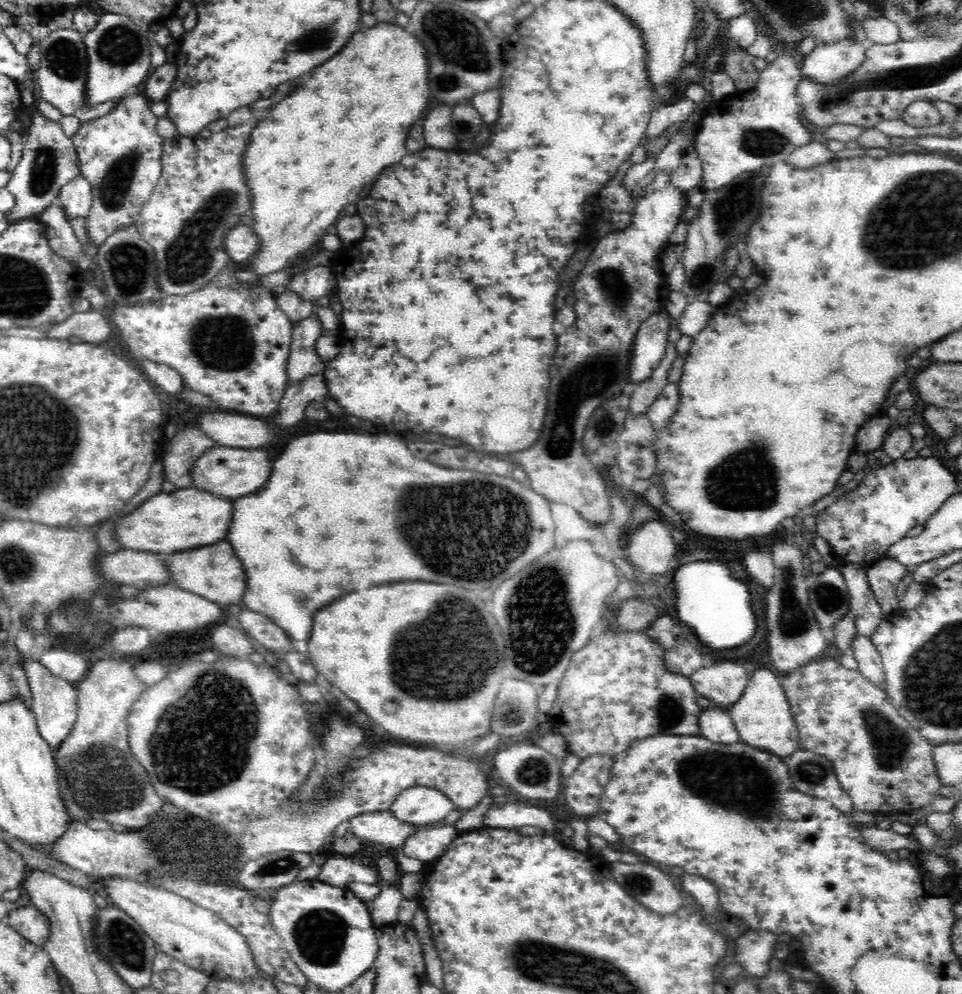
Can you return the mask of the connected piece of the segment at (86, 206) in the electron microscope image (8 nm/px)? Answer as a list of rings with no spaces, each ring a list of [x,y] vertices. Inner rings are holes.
[[[77,176],[60,188],[57,203],[64,209],[66,218],[68,216],[88,218],[90,208],[92,208],[92,185],[86,177]]]

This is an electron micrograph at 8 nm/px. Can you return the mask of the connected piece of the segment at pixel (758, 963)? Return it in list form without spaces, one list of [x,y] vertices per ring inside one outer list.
[[[747,930],[735,939],[735,943],[733,962],[740,964],[745,973],[761,977],[768,970],[766,960],[773,958],[772,950],[776,943],[776,934],[765,930]]]

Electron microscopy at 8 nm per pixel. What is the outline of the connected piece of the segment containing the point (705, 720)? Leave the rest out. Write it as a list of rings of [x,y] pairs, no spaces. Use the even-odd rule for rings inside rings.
[[[708,706],[699,716],[701,736],[719,744],[734,744],[740,741],[734,721],[728,710],[722,707]]]

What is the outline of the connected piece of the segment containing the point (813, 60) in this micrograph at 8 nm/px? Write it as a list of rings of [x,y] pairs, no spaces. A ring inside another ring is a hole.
[[[854,37],[834,44],[817,44],[810,54],[802,55],[802,74],[818,83],[838,82],[865,61],[865,52],[872,46],[871,40]]]

